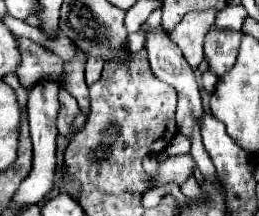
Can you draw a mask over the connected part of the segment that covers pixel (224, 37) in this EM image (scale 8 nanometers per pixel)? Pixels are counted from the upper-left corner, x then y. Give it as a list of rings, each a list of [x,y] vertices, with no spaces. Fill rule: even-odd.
[[[211,25],[211,29],[207,31],[205,57],[209,61],[209,71],[217,77],[223,77],[235,65],[239,37],[243,37],[243,31],[233,31],[217,25]]]

